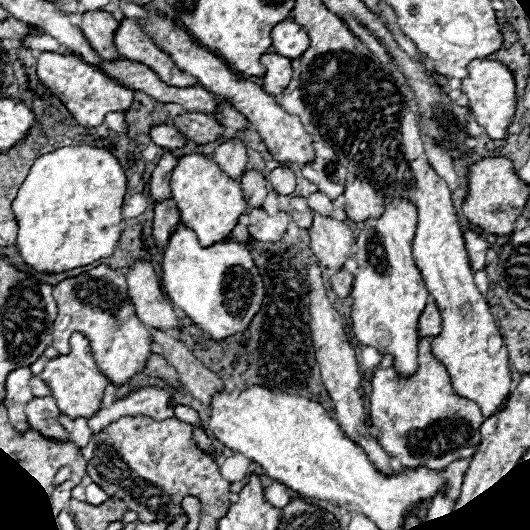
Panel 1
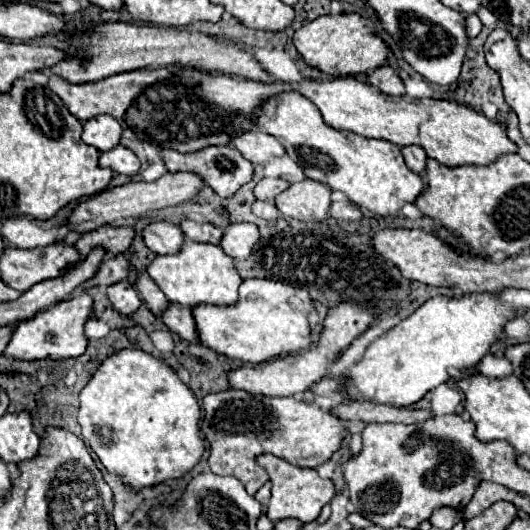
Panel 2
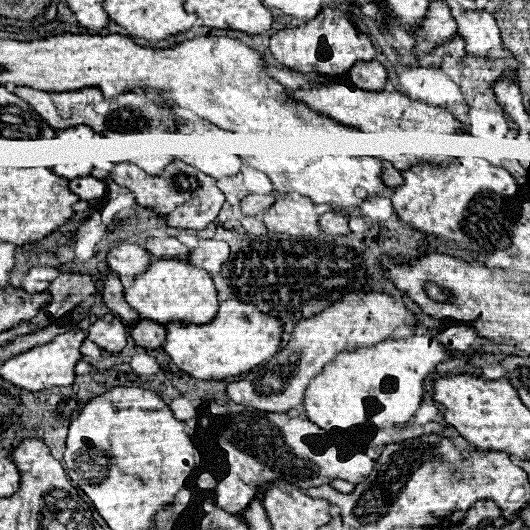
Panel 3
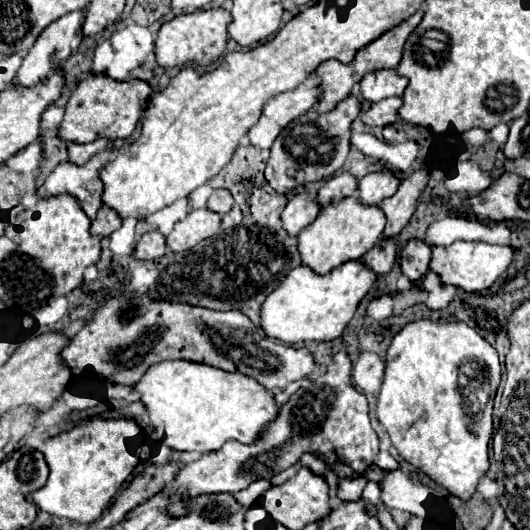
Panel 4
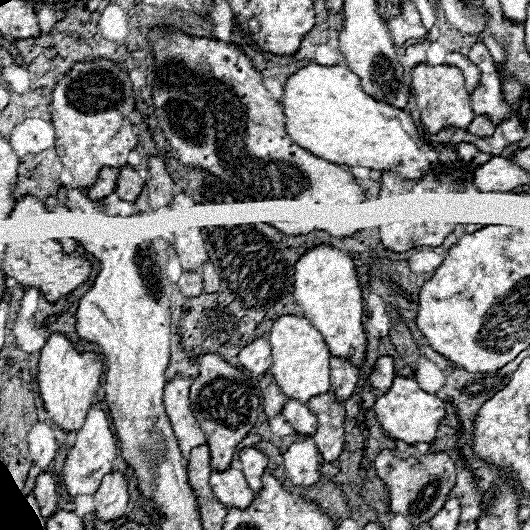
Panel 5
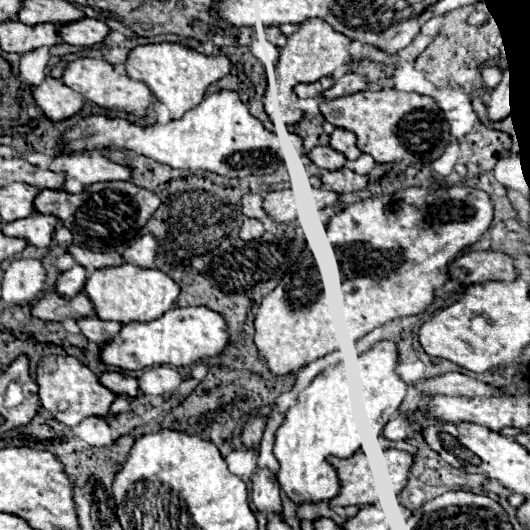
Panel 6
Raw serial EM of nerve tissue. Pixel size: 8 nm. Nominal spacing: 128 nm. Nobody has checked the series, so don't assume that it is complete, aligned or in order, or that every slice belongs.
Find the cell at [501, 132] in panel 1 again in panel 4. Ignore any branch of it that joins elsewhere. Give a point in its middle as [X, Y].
[200, 38]

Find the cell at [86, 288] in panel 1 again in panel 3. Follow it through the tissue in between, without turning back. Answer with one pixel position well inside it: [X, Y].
[245, 446]

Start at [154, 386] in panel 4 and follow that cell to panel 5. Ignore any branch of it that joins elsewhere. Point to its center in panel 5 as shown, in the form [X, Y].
[328, 110]

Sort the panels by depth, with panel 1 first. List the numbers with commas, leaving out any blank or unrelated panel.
1, 2, 3, 4, 5, 6

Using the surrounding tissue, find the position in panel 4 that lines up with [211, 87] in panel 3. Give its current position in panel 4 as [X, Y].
[233, 88]

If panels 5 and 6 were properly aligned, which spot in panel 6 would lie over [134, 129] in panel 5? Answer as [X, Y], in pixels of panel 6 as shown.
[388, 169]

